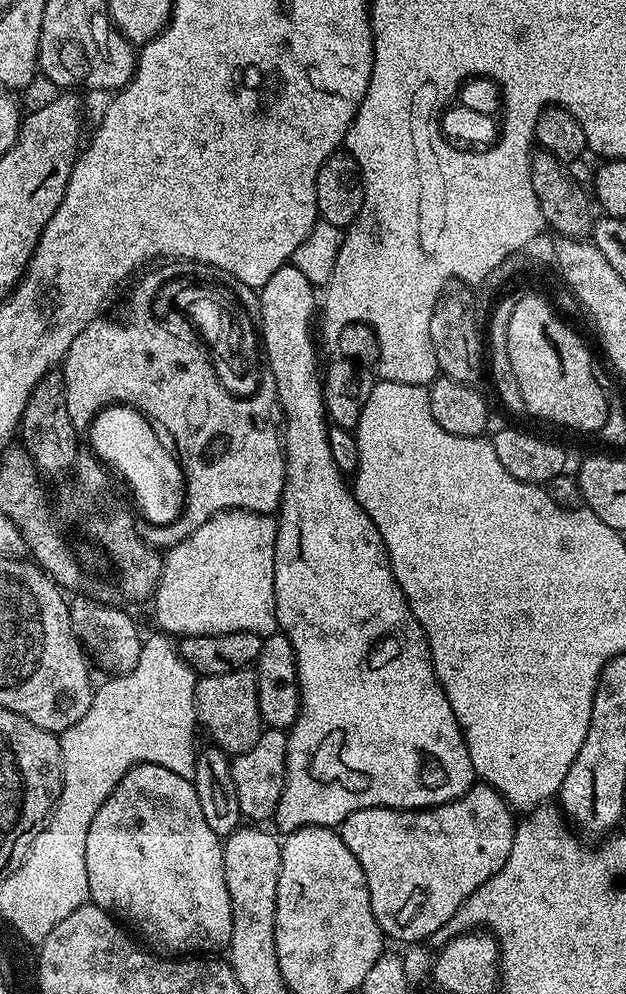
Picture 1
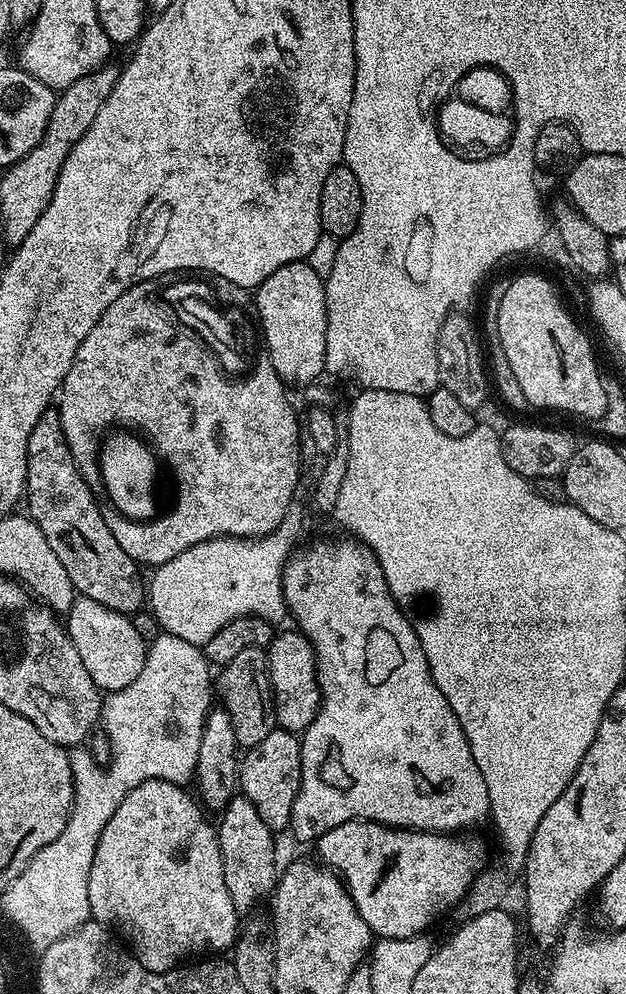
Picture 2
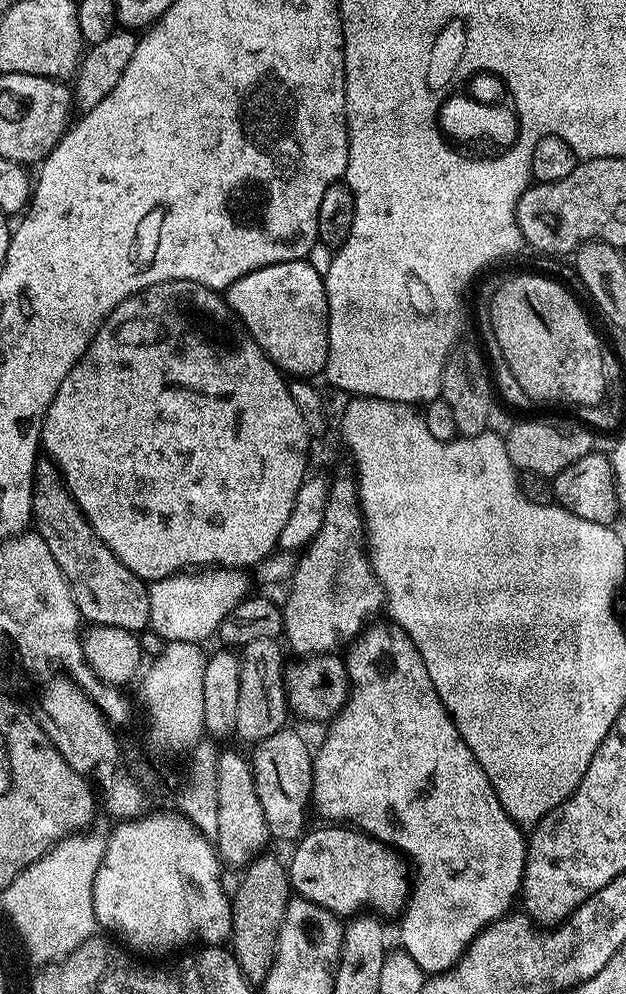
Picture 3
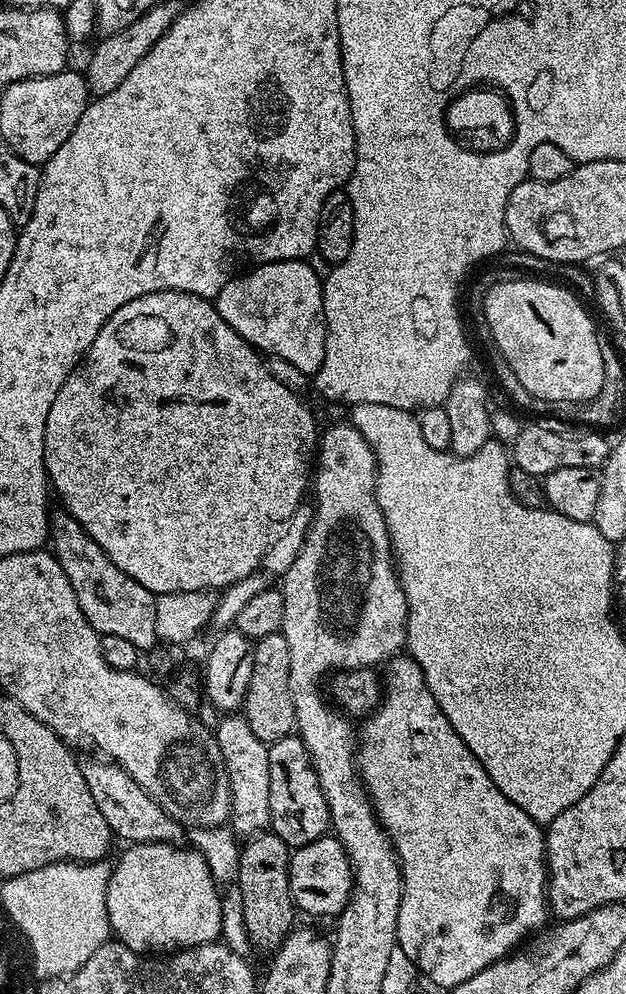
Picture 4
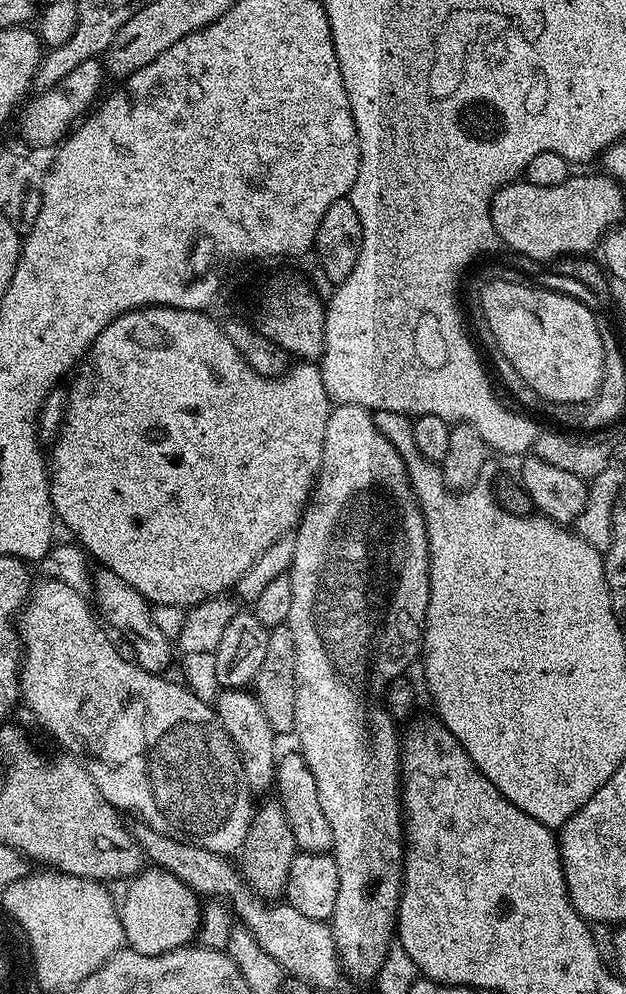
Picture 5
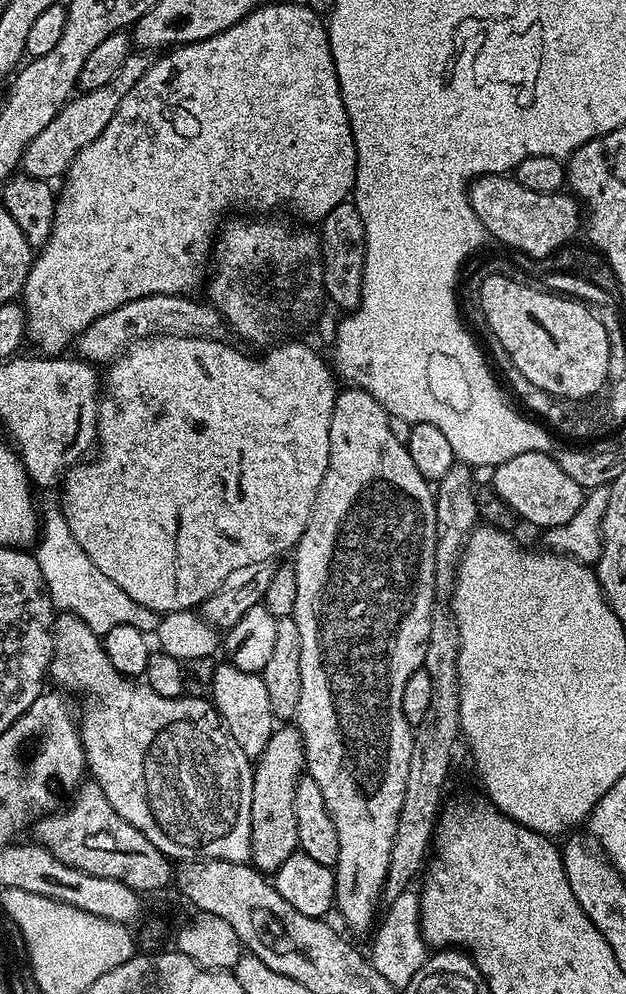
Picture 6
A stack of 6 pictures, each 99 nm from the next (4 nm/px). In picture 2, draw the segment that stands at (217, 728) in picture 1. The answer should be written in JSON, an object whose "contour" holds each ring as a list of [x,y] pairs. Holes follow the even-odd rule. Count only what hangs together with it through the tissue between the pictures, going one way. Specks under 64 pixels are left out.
{"contour":[[[251,648],[238,653],[238,658],[234,658],[229,664],[223,665],[218,672],[218,700],[228,711],[234,722],[236,731],[236,742],[241,749],[247,750],[258,746],[266,734],[270,734],[274,727],[274,717],[272,714],[272,687],[268,677],[268,653],[262,648]]]}

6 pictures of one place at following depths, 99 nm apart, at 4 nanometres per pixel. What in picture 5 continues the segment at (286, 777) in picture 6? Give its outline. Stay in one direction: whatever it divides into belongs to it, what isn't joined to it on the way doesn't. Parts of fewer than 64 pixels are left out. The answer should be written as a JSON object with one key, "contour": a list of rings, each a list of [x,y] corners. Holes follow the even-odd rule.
{"contour":[[[271,798],[265,804],[257,803],[252,813],[252,821],[246,830],[246,838],[238,853],[238,867],[244,881],[257,892],[263,900],[279,901],[288,891],[288,875],[298,849],[294,842],[294,833],[290,831],[290,822],[286,822],[286,810],[280,805],[279,799]]]}

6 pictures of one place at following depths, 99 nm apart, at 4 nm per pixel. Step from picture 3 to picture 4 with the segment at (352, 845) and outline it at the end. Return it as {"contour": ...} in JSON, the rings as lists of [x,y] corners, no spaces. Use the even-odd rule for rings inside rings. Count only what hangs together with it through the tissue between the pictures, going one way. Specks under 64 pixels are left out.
{"contour":[[[332,834],[295,849],[288,862],[288,877],[293,904],[301,913],[309,912],[312,916],[339,917],[353,890],[352,864],[344,853],[342,842]]]}

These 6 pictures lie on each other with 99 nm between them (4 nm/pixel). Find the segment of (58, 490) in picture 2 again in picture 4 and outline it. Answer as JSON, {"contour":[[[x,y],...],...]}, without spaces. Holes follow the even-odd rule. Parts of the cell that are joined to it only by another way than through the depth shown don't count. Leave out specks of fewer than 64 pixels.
{"contour":[[[67,510],[59,511],[53,511],[50,516],[50,551],[62,566],[66,578],[70,578],[74,598],[78,598],[78,606],[82,606],[86,622],[90,622],[92,629],[101,637],[117,636],[140,649],[140,652],[147,652],[156,646],[156,593],[134,582],[130,574],[122,574],[122,570],[106,558],[102,546],[98,546],[98,542],[82,530],[78,521]]]}

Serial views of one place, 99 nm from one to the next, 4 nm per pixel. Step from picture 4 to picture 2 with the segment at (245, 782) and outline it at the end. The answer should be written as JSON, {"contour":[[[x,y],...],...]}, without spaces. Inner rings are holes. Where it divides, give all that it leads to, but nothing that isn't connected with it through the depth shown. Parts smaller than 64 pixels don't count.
{"contour":[[[243,794],[233,796],[232,801],[224,807],[219,820],[218,835],[226,890],[230,890],[230,898],[234,902],[237,913],[244,914],[250,911],[263,896],[264,899],[271,897],[276,887],[277,837],[268,829],[266,822],[258,818],[258,810],[254,810],[254,806]]]}

